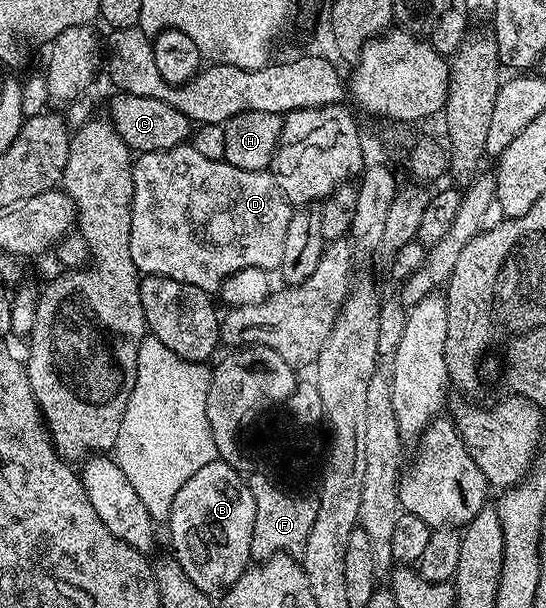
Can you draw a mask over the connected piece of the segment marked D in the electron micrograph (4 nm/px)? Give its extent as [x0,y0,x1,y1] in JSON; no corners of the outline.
[129,144,293,292]

